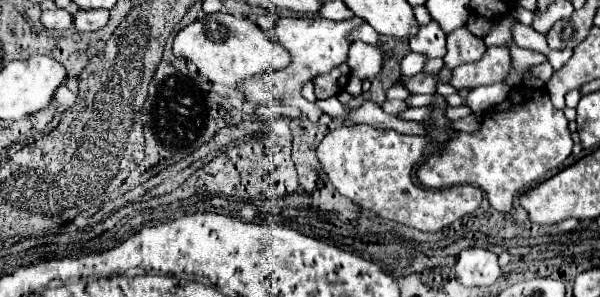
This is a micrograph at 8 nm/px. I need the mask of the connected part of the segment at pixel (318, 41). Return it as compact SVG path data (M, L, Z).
M284 17L284 19L280 19L276 23L274 39L280 41L280 45L290 51L292 63L282 71L268 71L260 77L248 79L238 89L246 95L246 101L256 101L262 105L268 105L268 103L294 105L294 107L300 107L312 123L318 123L322 111L314 103L306 101L302 97L300 89L302 89L304 81L316 77L320 73L328 73L330 69L334 69L340 63L346 63L348 47L350 47L348 35L362 25L364 25L364 21L360 17L352 17L352 19L344 19L344 21L330 21L324 17Z

